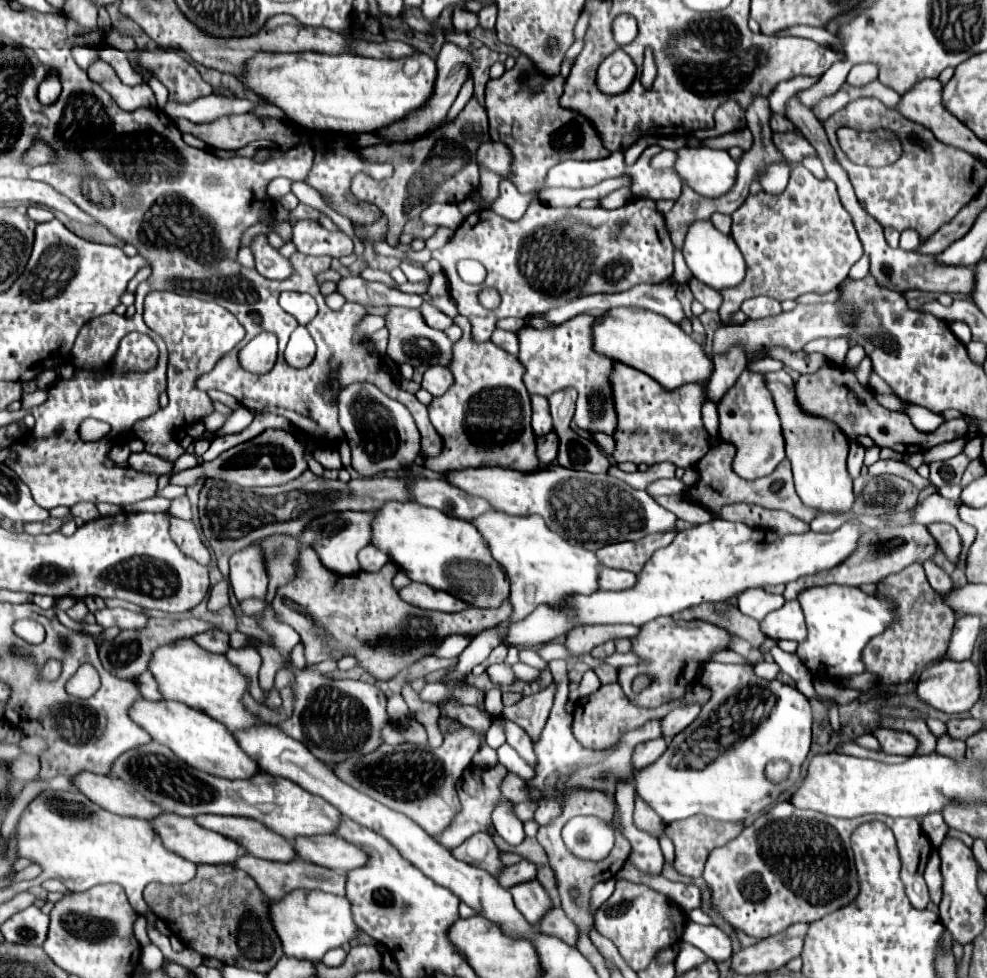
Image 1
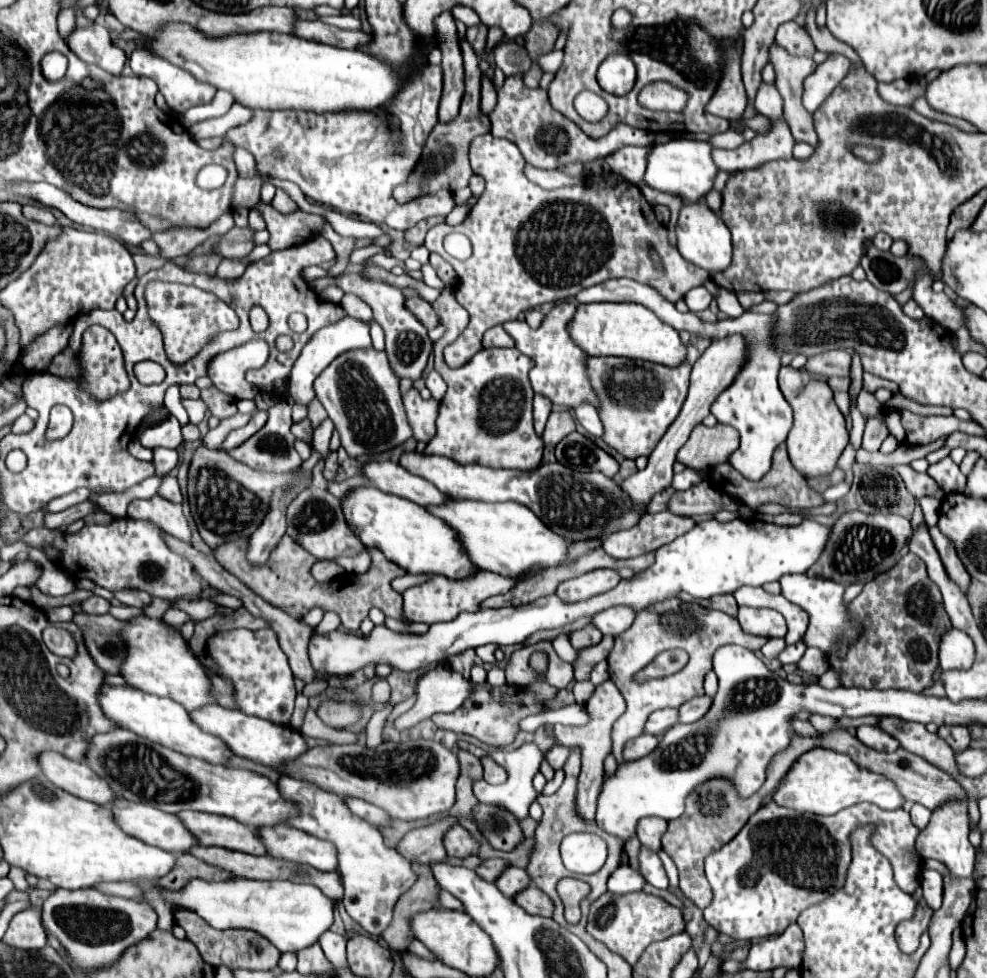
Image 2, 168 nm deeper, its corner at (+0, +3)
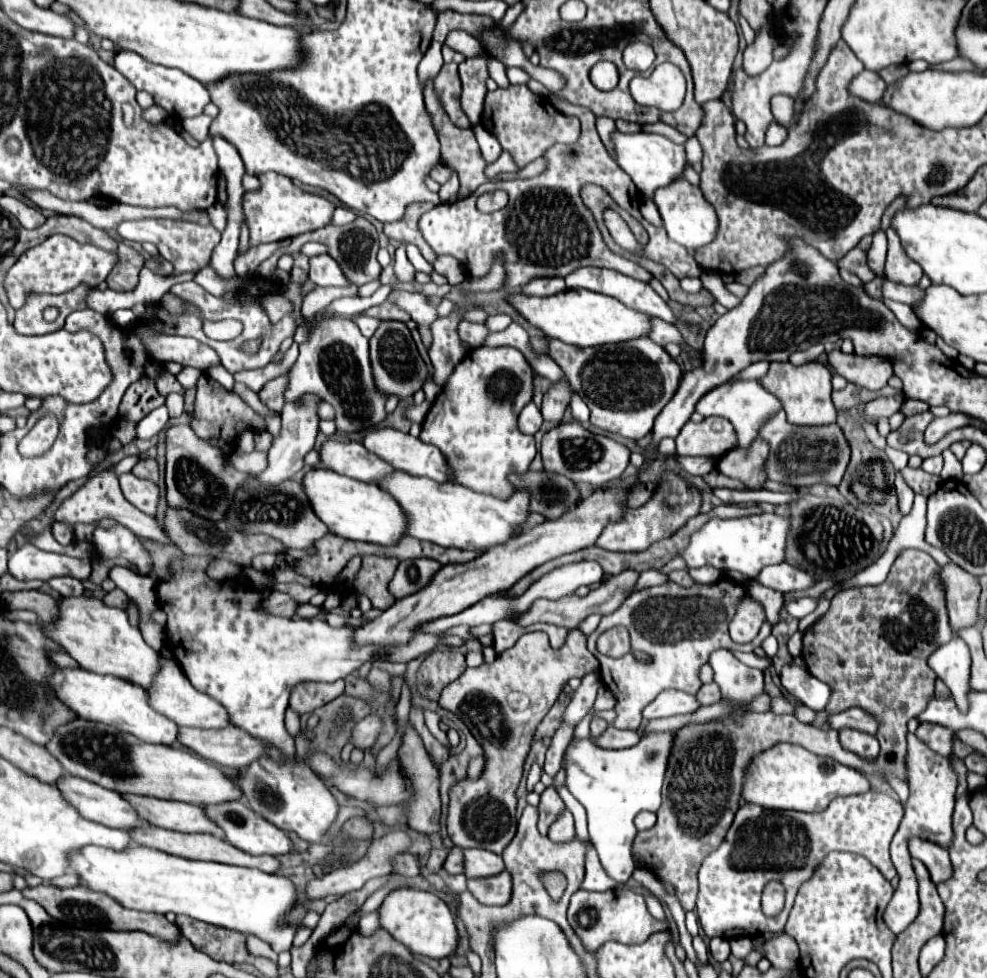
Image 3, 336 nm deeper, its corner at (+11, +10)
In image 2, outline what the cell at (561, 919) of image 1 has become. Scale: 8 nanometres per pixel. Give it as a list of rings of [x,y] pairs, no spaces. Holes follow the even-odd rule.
[[[535,885],[527,887],[525,891],[521,891],[521,895],[515,895],[513,899],[515,899],[515,903],[517,903],[521,909],[525,909],[529,915],[551,917],[551,913],[553,913],[553,903],[551,903],[551,899],[549,899],[545,893],[541,893]]]

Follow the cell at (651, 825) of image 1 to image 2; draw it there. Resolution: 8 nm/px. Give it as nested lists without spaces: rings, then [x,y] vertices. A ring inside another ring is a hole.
[[[645,817],[637,825],[637,837],[643,847],[649,847],[649,851],[657,853],[661,849],[661,837],[667,831],[667,821],[659,817]]]

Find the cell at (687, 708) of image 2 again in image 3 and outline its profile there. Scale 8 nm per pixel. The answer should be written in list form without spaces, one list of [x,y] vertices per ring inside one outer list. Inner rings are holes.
[[[710,682],[710,684],[704,684],[704,686],[698,690],[696,698],[698,698],[700,706],[710,706],[710,704],[718,702],[718,700],[720,700],[720,692],[718,692],[718,686],[716,686],[714,682]]]

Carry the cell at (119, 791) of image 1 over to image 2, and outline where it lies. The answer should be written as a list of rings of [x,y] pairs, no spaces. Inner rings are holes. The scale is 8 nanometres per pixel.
[[[43,751],[37,755],[37,763],[43,771],[43,775],[55,785],[61,787],[67,793],[73,793],[75,797],[105,805],[111,799],[115,799],[115,793],[109,789],[109,785],[95,775],[85,763],[71,761],[61,753]]]

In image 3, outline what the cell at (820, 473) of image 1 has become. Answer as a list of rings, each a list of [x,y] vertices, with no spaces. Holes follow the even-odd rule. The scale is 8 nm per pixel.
[[[772,362],[768,374],[762,378],[762,384],[770,388],[782,400],[786,418],[794,426],[826,426],[836,422],[836,406],[830,400],[832,372],[828,366],[818,362],[808,362],[802,366],[794,366],[790,362]]]

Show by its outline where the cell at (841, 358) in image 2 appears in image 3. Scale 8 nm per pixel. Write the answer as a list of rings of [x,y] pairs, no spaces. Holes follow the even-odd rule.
[[[838,348],[828,352],[828,364],[836,374],[866,390],[880,390],[892,376],[892,366],[888,360],[878,356],[842,354]]]

